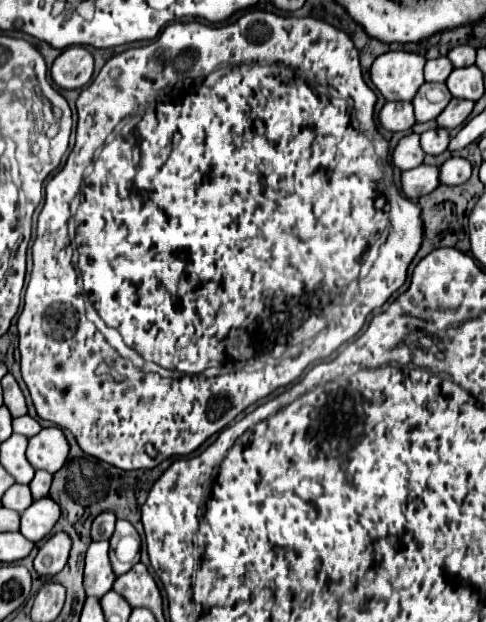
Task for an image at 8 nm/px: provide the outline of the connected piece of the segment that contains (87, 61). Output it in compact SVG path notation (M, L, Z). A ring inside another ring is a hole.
M82 46L66 48L52 64L52 80L60 88L82 88L94 74L94 58Z

